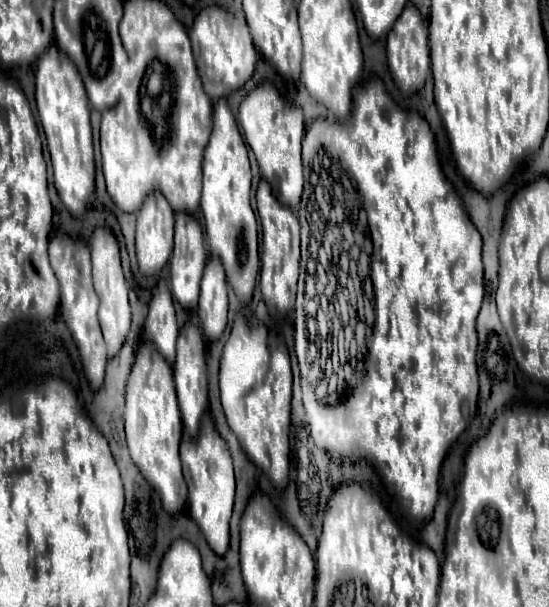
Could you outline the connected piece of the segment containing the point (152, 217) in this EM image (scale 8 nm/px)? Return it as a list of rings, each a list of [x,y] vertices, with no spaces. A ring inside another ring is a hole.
[[[160,190],[150,192],[136,220],[136,258],[146,276],[164,268],[172,254],[174,210]]]

